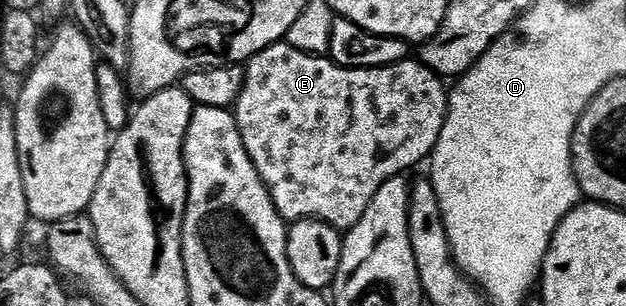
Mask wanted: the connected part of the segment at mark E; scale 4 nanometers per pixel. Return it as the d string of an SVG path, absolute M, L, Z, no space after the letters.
M281 43L246 62L244 87L234 112L242 143L285 222L324 221L347 231L362 219L382 183L431 158L448 117L450 93L444 85L416 59L381 69L347 69L327 56L312 56Z

